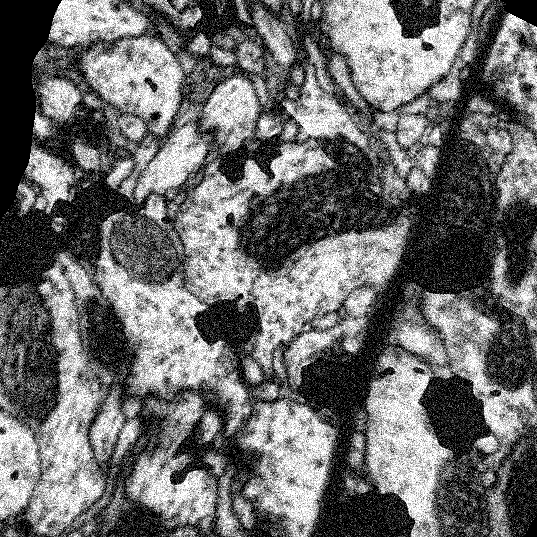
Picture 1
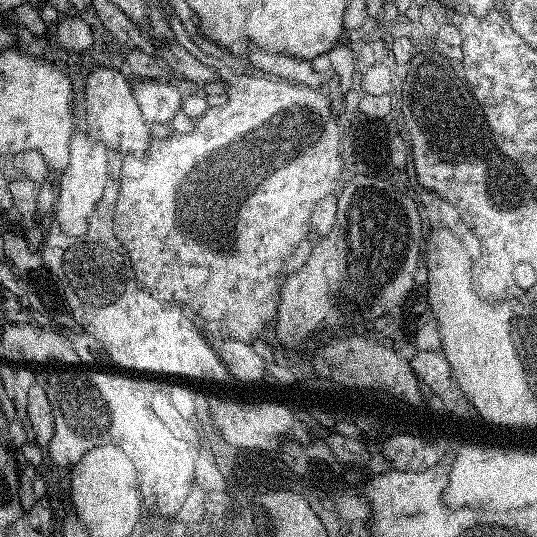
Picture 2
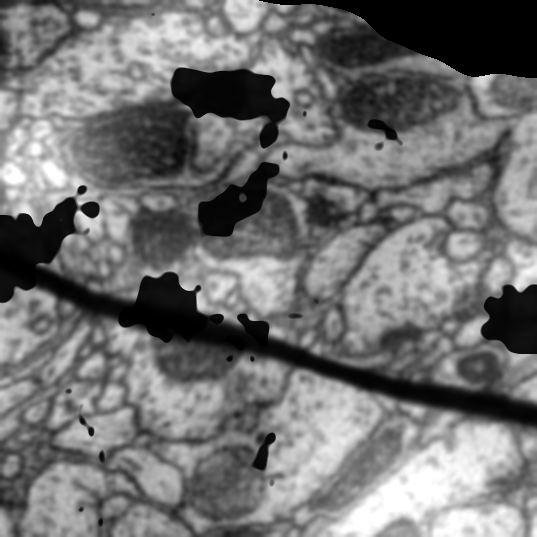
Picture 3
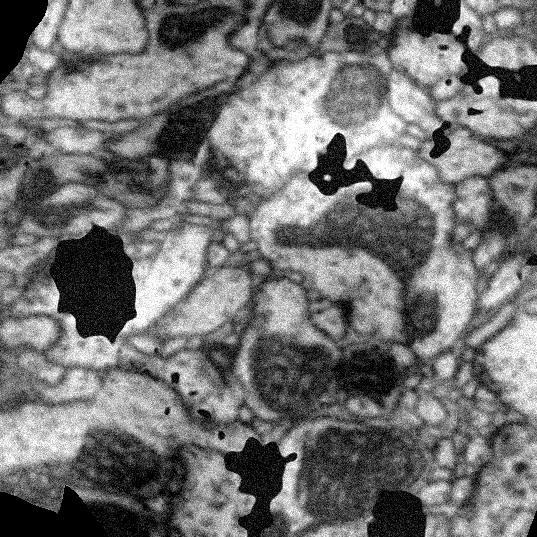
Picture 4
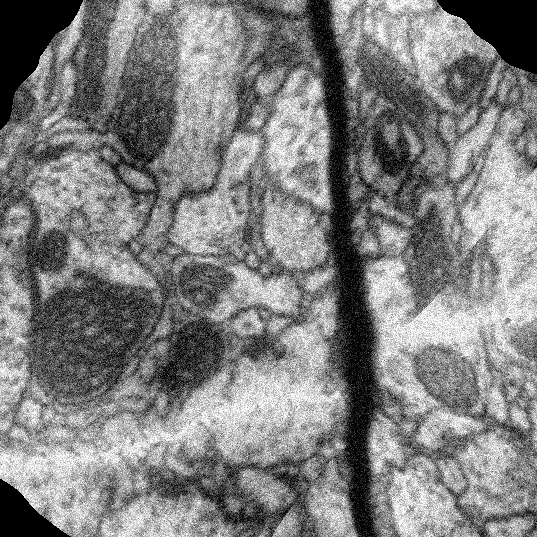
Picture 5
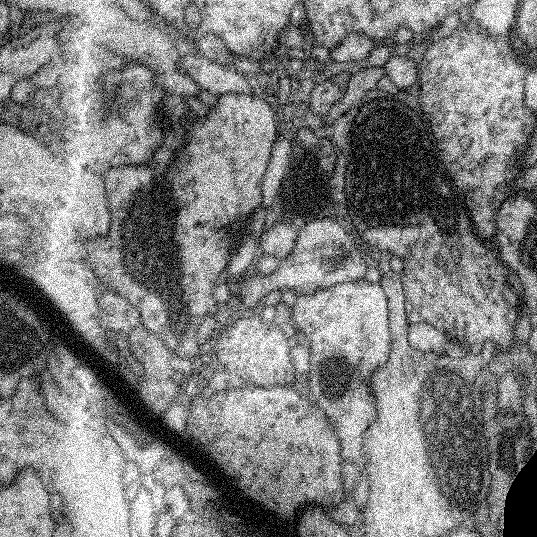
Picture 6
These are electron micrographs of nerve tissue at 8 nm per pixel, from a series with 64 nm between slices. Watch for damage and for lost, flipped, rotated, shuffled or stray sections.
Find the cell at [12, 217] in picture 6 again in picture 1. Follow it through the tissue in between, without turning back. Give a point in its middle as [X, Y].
[135, 131]

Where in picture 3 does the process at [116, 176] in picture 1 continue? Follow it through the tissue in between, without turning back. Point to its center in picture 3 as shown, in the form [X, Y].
[60, 520]

